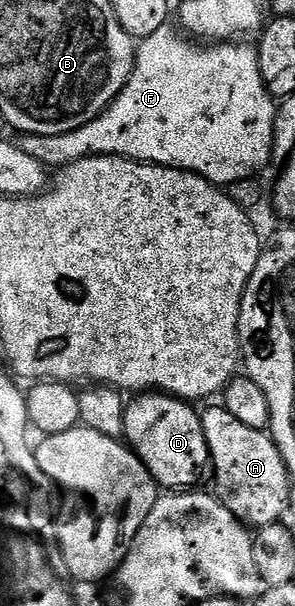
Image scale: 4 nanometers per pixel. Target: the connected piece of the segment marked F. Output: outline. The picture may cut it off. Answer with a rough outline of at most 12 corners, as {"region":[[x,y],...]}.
{"region":[[177,26],[137,44],[96,118],[18,147],[119,155],[215,185],[274,153],[257,46]]}

